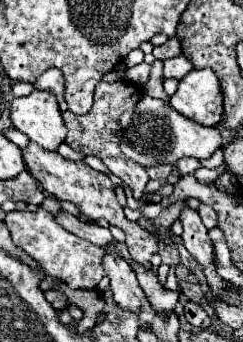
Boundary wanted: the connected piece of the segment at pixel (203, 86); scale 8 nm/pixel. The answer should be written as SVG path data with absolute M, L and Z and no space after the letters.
M192 69L180 79L178 91L172 95L170 105L200 125L218 125L224 111L224 99L216 73L212 69Z

